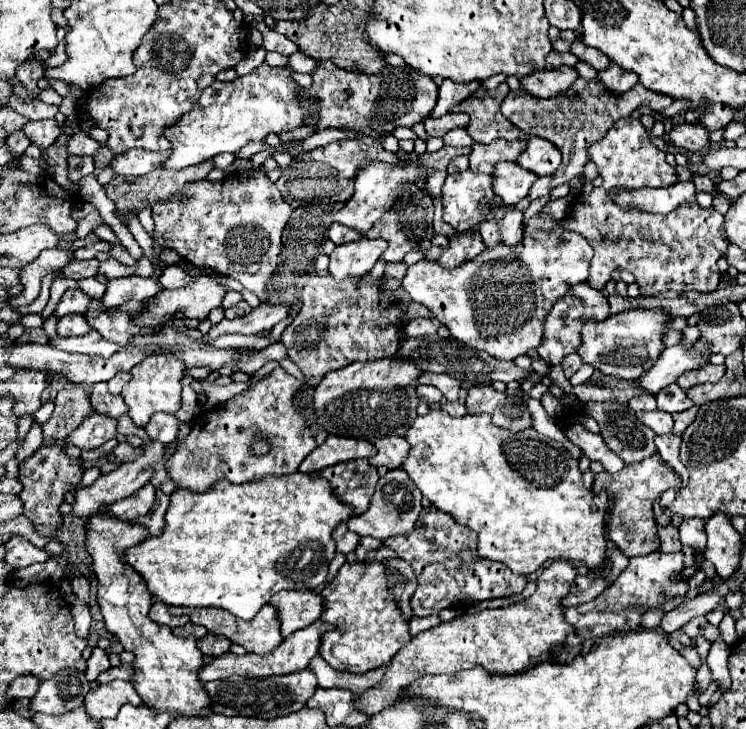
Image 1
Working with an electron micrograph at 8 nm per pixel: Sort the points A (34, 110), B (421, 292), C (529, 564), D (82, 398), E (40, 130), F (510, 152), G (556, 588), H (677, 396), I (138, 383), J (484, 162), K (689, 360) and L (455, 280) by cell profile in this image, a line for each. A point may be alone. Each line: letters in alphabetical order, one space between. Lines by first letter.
A
B L
C
D
E
F J
G
H
I
K

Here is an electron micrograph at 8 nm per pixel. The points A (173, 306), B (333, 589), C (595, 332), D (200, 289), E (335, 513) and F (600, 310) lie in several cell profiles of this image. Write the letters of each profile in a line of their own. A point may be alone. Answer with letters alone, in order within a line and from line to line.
A D
B
C
E
F

